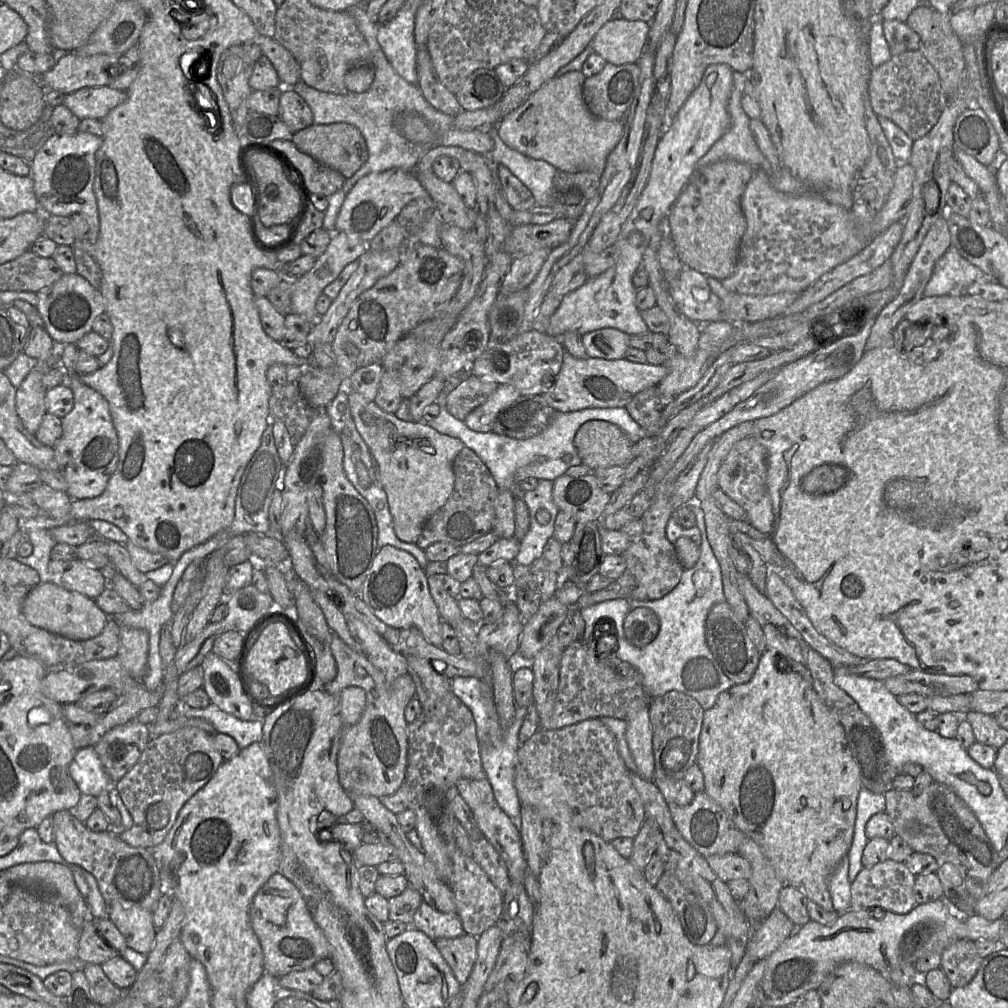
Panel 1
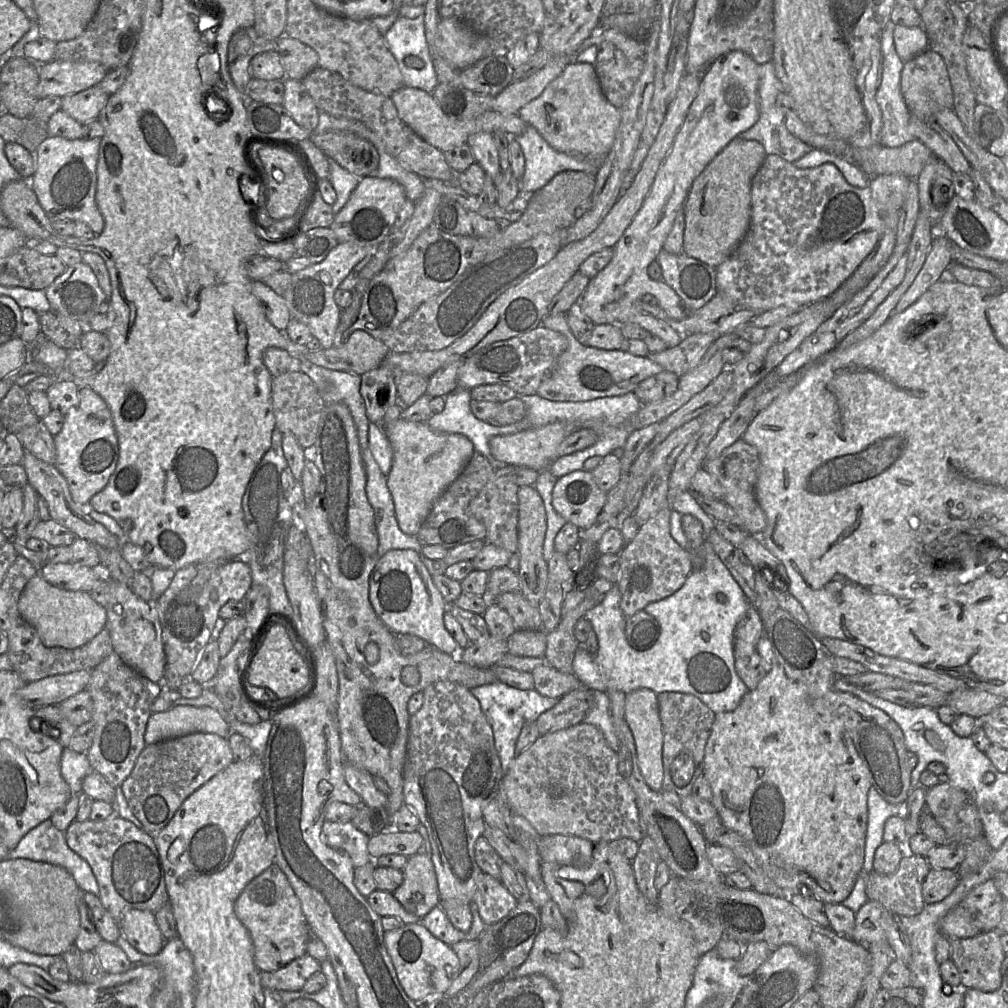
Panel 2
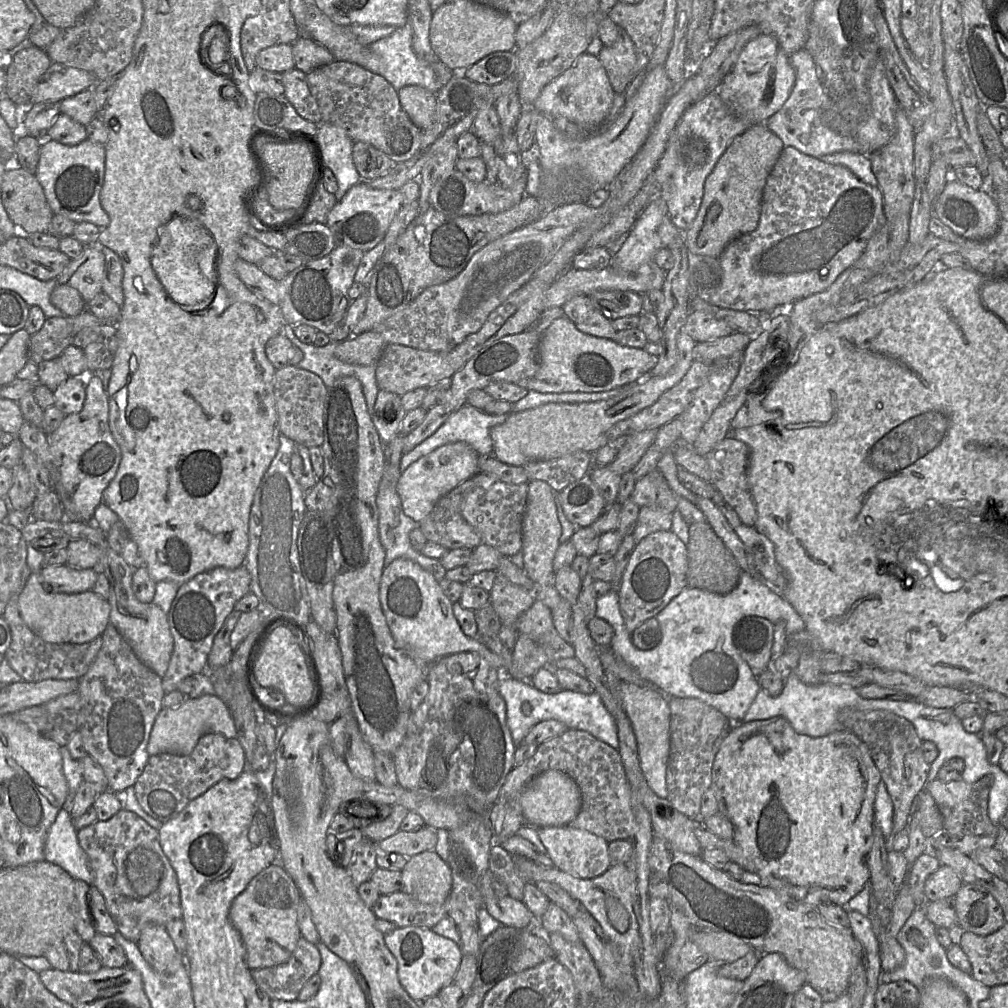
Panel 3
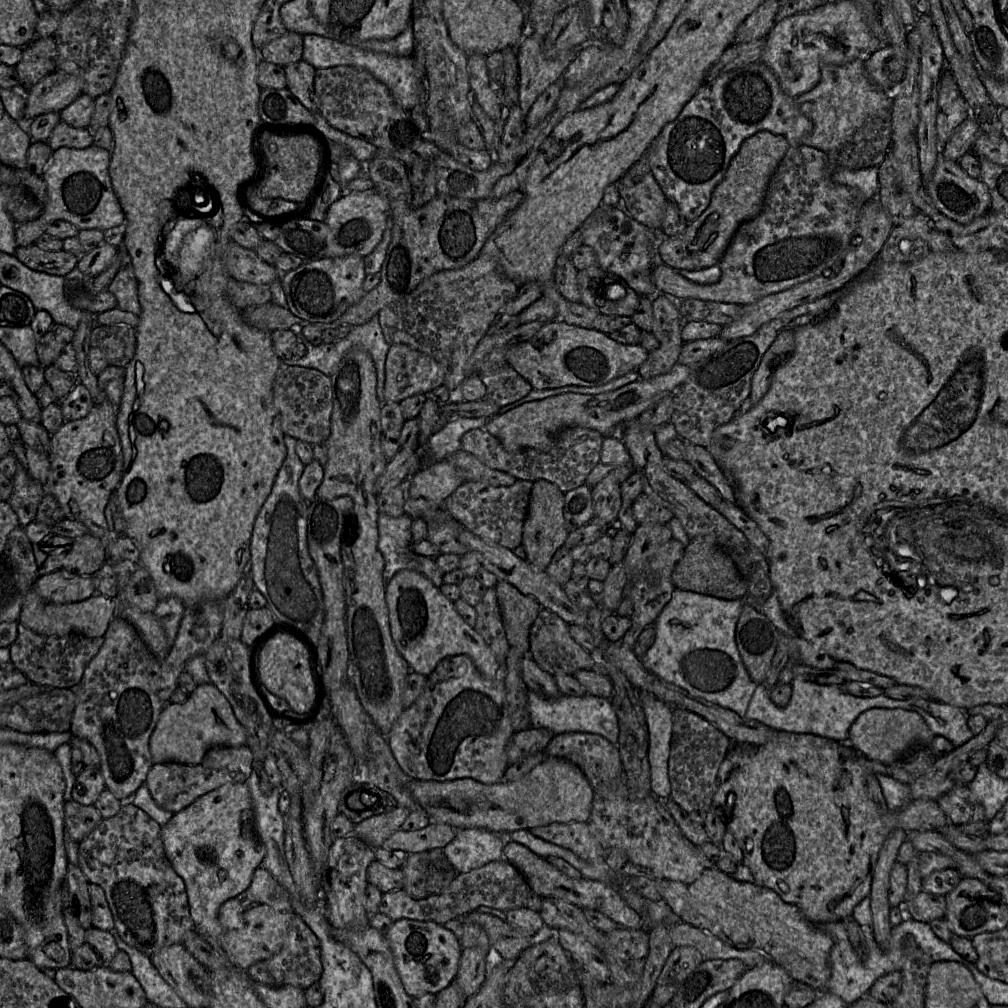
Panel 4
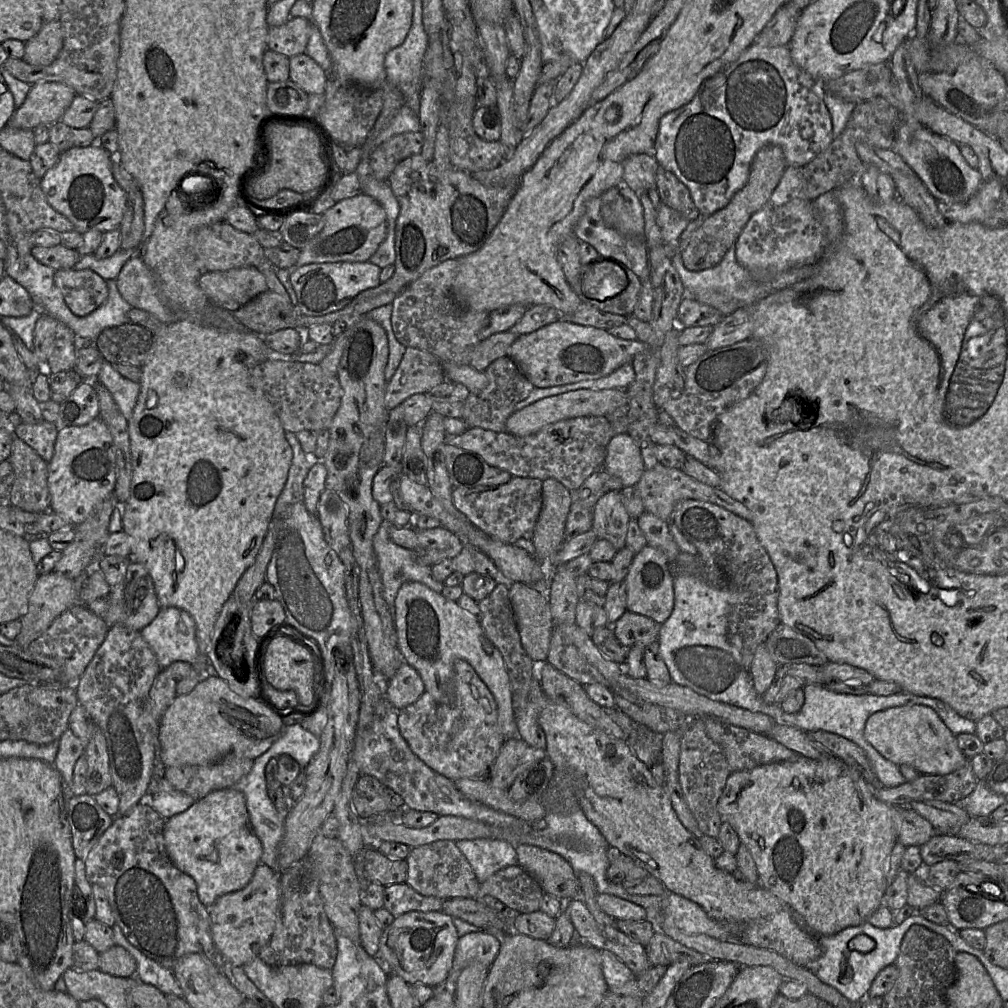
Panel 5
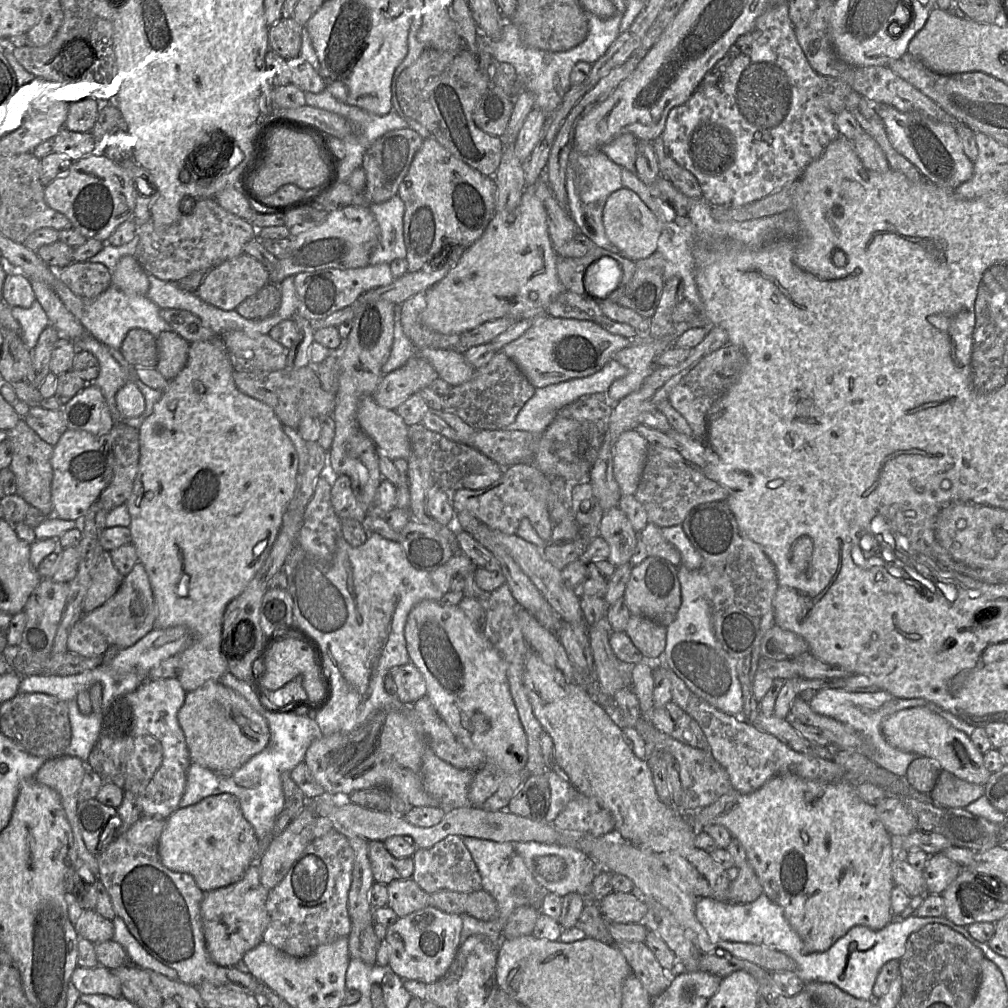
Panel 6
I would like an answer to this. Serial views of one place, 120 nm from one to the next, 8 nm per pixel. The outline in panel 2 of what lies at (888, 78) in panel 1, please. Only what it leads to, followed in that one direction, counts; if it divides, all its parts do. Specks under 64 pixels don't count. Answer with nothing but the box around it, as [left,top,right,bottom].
[900,48,953,122]

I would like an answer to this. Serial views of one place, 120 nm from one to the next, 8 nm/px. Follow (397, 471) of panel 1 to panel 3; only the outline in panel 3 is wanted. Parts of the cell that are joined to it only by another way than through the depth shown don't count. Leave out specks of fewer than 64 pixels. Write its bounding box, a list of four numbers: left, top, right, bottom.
[396,442,478,523]

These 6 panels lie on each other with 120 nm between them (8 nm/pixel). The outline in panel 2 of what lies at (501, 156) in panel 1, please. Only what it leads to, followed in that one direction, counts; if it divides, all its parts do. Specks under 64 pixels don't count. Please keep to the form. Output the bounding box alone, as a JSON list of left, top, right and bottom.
[509,127,602,195]

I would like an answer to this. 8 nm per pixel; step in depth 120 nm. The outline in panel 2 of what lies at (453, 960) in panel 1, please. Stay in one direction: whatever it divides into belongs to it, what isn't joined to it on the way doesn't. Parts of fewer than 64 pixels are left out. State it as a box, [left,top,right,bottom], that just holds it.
[445,940,479,998]

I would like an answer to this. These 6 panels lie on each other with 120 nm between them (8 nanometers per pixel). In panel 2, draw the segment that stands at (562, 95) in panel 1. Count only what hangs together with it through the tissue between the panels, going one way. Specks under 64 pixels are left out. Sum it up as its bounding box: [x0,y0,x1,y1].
[518,63,621,164]

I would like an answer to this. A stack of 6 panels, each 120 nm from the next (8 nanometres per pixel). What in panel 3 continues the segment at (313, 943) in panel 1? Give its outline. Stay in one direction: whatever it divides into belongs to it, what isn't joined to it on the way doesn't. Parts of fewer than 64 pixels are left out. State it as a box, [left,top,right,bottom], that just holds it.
[229,860,301,971]

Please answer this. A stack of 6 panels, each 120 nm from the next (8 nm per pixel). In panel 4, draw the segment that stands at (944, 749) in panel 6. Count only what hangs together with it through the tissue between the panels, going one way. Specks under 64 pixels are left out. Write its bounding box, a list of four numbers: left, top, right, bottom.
[848,708,935,766]

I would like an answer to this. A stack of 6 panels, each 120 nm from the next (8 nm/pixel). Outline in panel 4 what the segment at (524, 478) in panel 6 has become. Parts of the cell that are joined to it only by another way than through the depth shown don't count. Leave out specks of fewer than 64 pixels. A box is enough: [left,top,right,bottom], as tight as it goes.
[444,480,533,550]

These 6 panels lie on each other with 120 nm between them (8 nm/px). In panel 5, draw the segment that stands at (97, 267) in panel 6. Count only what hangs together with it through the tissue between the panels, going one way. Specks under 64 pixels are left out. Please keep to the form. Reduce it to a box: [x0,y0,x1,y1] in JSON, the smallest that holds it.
[54,269,108,316]

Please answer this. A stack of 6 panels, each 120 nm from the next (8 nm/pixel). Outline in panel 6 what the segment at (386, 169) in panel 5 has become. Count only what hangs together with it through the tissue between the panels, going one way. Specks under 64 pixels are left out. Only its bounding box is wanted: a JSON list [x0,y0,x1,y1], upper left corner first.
[361,127,424,203]

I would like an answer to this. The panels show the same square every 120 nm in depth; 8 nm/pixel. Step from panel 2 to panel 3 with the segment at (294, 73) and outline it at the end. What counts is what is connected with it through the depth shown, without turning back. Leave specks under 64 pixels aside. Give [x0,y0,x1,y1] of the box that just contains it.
[292,37,334,74]

